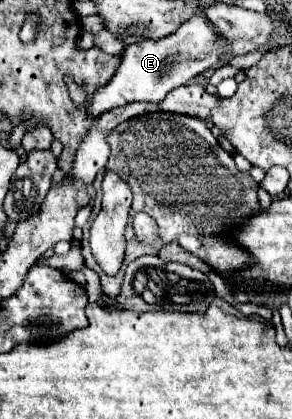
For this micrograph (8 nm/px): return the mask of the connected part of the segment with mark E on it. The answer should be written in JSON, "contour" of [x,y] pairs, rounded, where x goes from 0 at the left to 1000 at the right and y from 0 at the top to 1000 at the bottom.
{"contour":[[[658,38],[568,91],[486,95],[438,110],[384,191],[363,205],[336,210],[301,239],[295,272],[308,282],[336,282],[363,263],[390,263],[445,243],[548,243],[582,215],[644,200],[664,181],[740,158],[774,124],[781,105],[740,81],[733,62],[719,62],[719,53],[692,38]]]}

